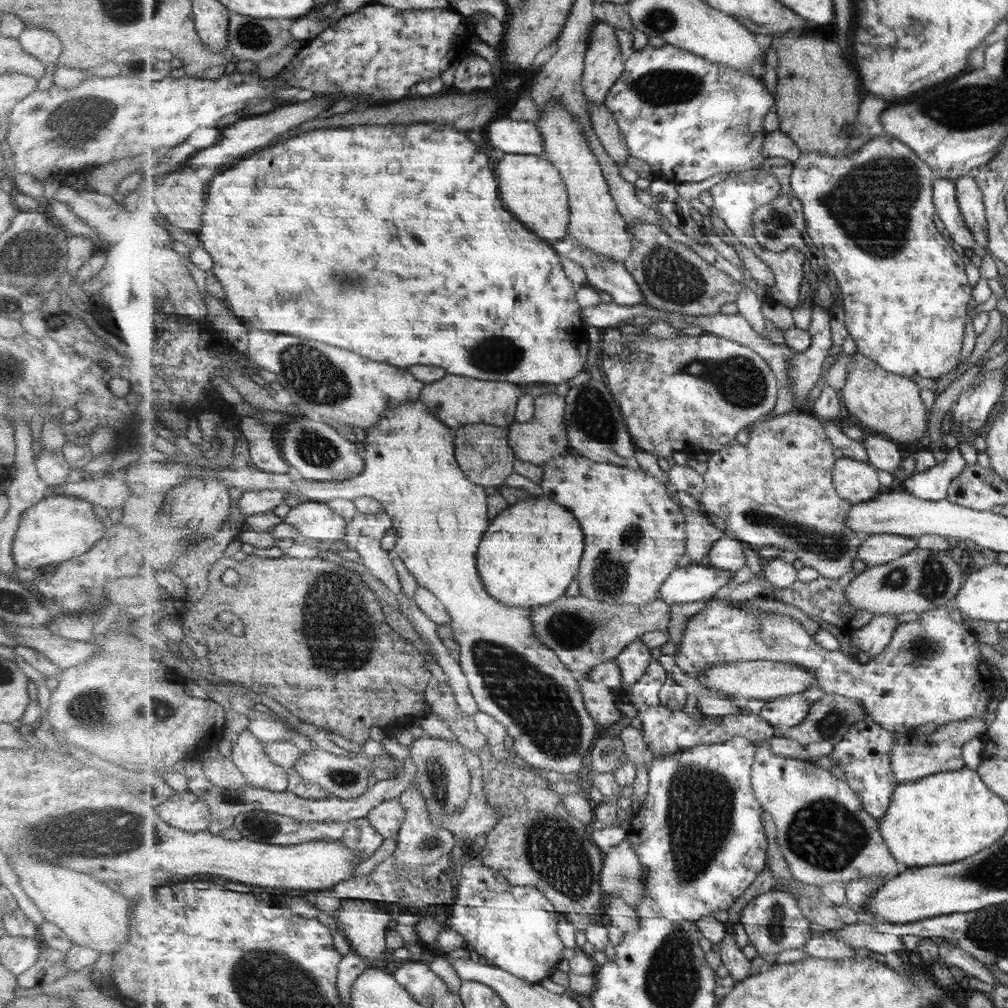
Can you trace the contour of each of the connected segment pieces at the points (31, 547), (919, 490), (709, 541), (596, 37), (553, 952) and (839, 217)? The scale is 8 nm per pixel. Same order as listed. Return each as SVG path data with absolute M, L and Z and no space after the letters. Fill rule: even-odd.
M49 493L21 512L11 540L11 559L16 570L38 570L48 564L61 564L91 549L105 529L95 517L92 505L77 497Z
M958 446L951 449L945 462L937 464L927 472L914 472L904 480L905 491L921 500L945 500L953 480L961 476L969 465Z
M682 507L682 510L688 533L687 556L692 561L708 564L709 552L713 544L724 536L724 530L714 526L702 509L695 511Z
M601 20L591 29L590 42L585 55L583 90L589 102L605 103L611 87L625 71L618 29Z
M466 854L461 860L462 875L457 880L456 899L451 904L450 928L457 930L463 936L469 944L469 949L474 949L482 960L497 969L505 970L530 983L540 982L543 978L550 977L559 963L564 960L565 946L559 936L555 906L541 890L533 886L511 885L505 876L485 866L484 862L477 857L471 858Z
M883 133L865 143L860 151L850 155L832 157L817 151L802 152L799 160L793 164L789 178L790 188L802 202L805 221L808 222L808 233L811 235L815 246L820 248L826 256L827 266L839 283L846 310L846 327L857 346L857 351L864 353L865 356L872 357L887 372L899 376L915 376L915 374L918 374L925 378L935 379L949 374L951 370L955 370L960 364L959 360L961 360L963 338L965 338L965 320L967 320L967 312L969 312L973 287L969 285L963 255L961 256L953 250L951 247L953 242L936 219L936 204L934 203L936 172L933 170L932 165L927 164L904 141L895 138L893 135Z

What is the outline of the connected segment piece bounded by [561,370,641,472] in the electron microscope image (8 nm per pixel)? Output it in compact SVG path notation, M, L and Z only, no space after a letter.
M588 370L571 380L571 390L567 395L567 417L561 425L567 425L569 446L579 455L590 458L595 462L621 466L637 470L641 468L635 458L635 451L639 448L632 441L628 422L617 403L617 399L610 391L608 384L603 383L593 372Z

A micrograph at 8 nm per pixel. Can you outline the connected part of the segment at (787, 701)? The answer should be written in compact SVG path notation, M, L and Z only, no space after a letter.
M803 693L795 694L766 701L760 715L776 727L783 726L789 729L792 726L799 726L807 718L811 705Z

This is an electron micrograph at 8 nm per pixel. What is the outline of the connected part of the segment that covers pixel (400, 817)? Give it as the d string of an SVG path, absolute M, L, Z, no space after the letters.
M392 798L378 804L366 818L377 829L377 832L385 838L391 838L397 835L405 824L406 808L399 798Z

